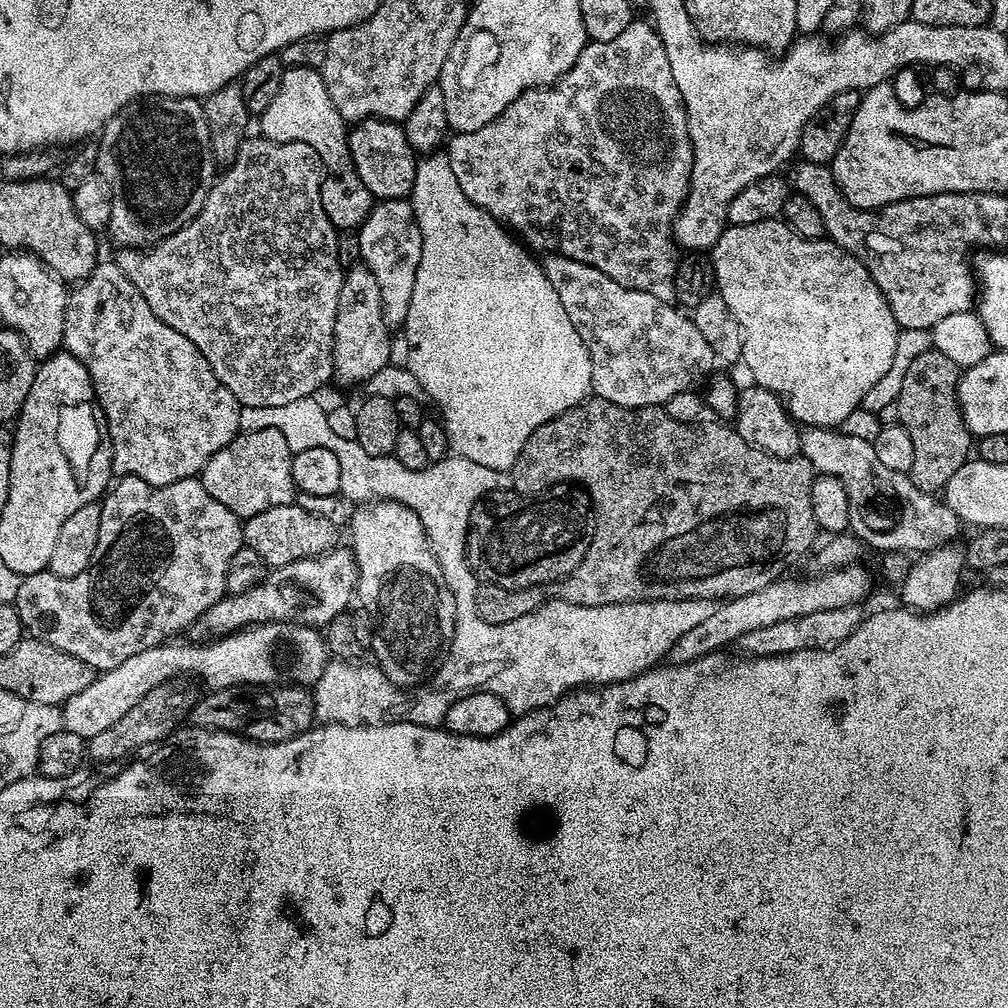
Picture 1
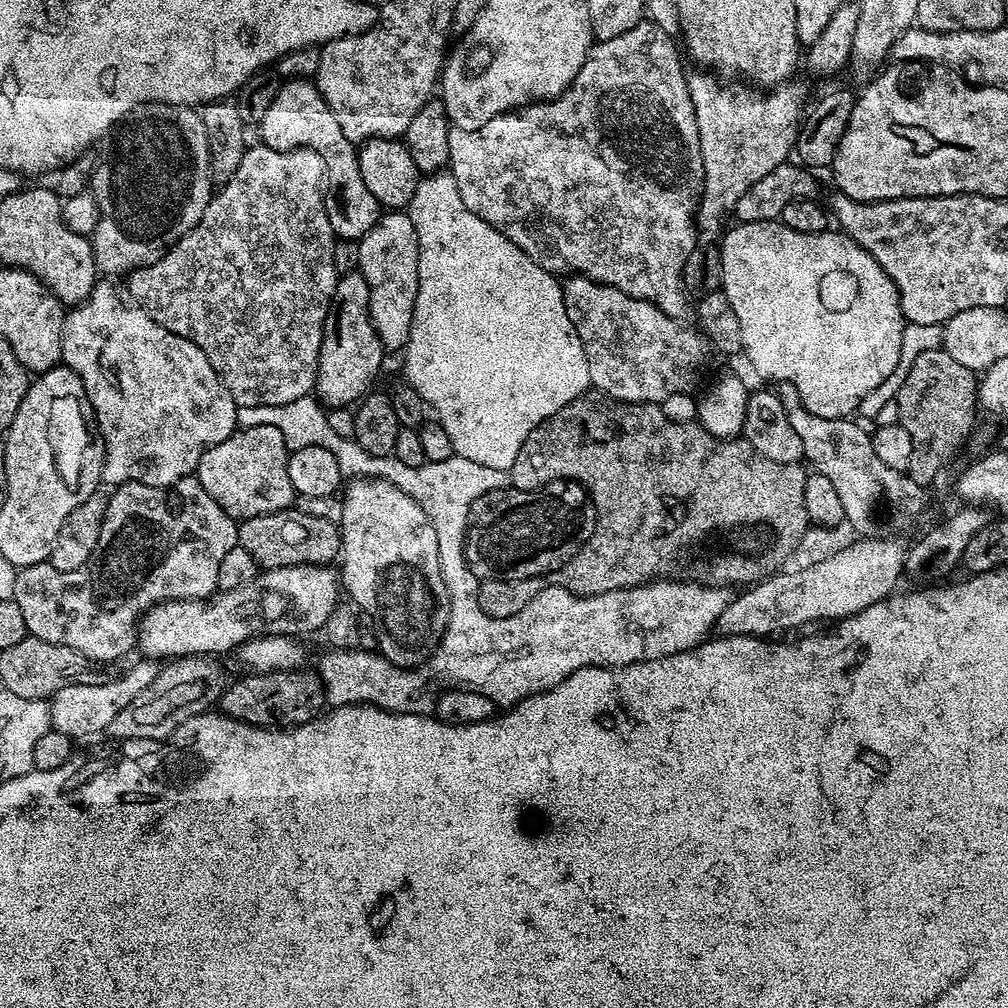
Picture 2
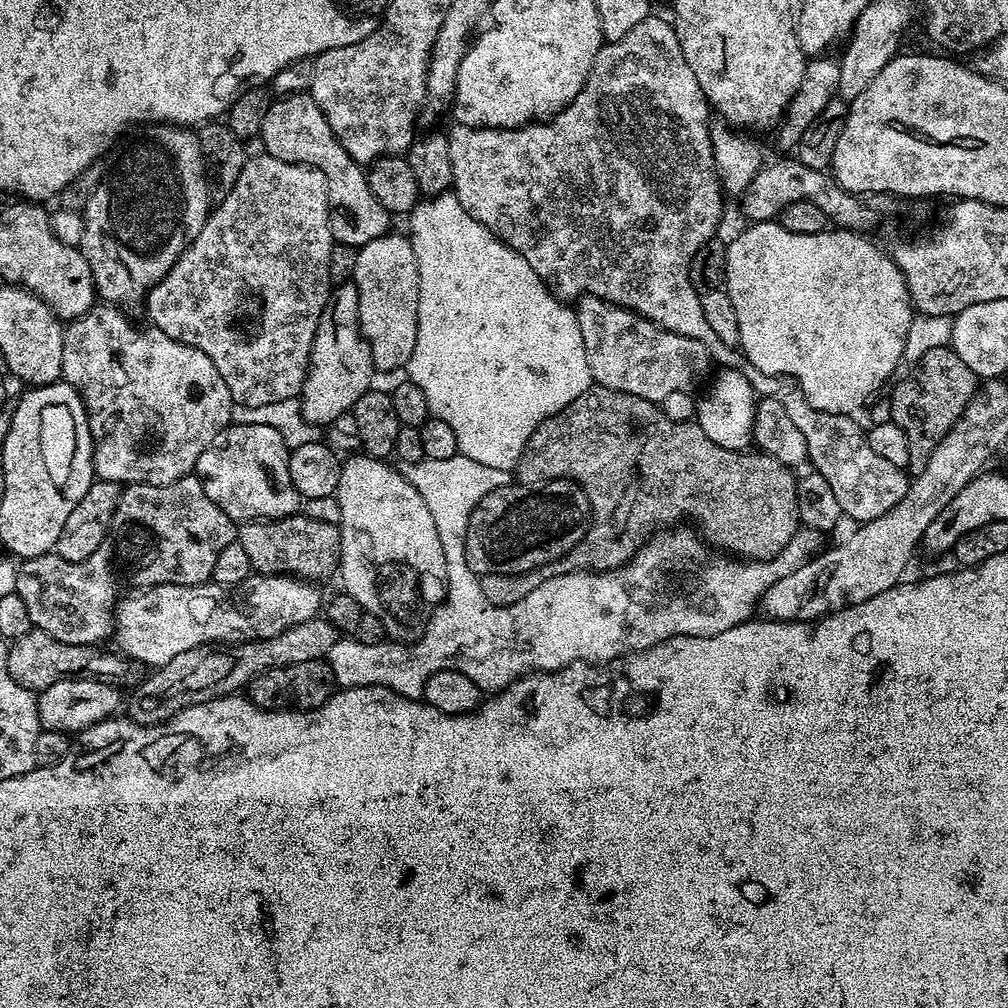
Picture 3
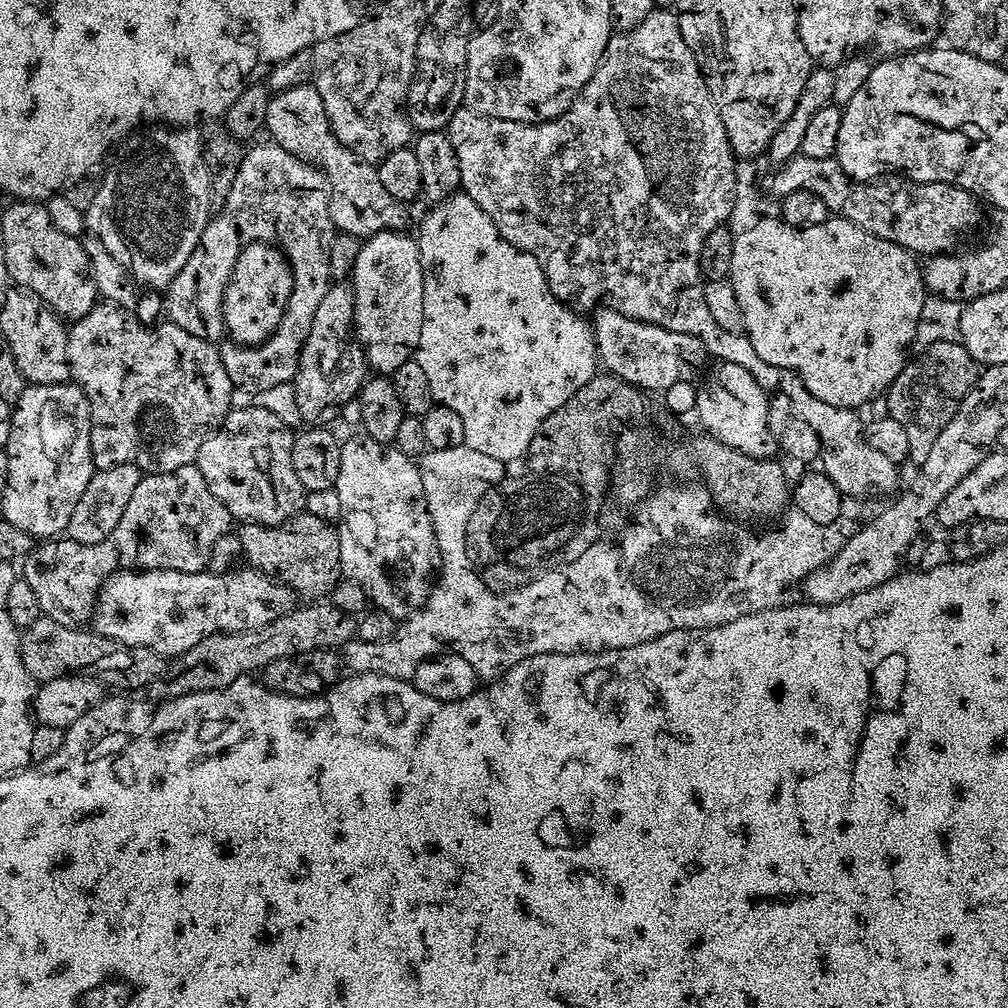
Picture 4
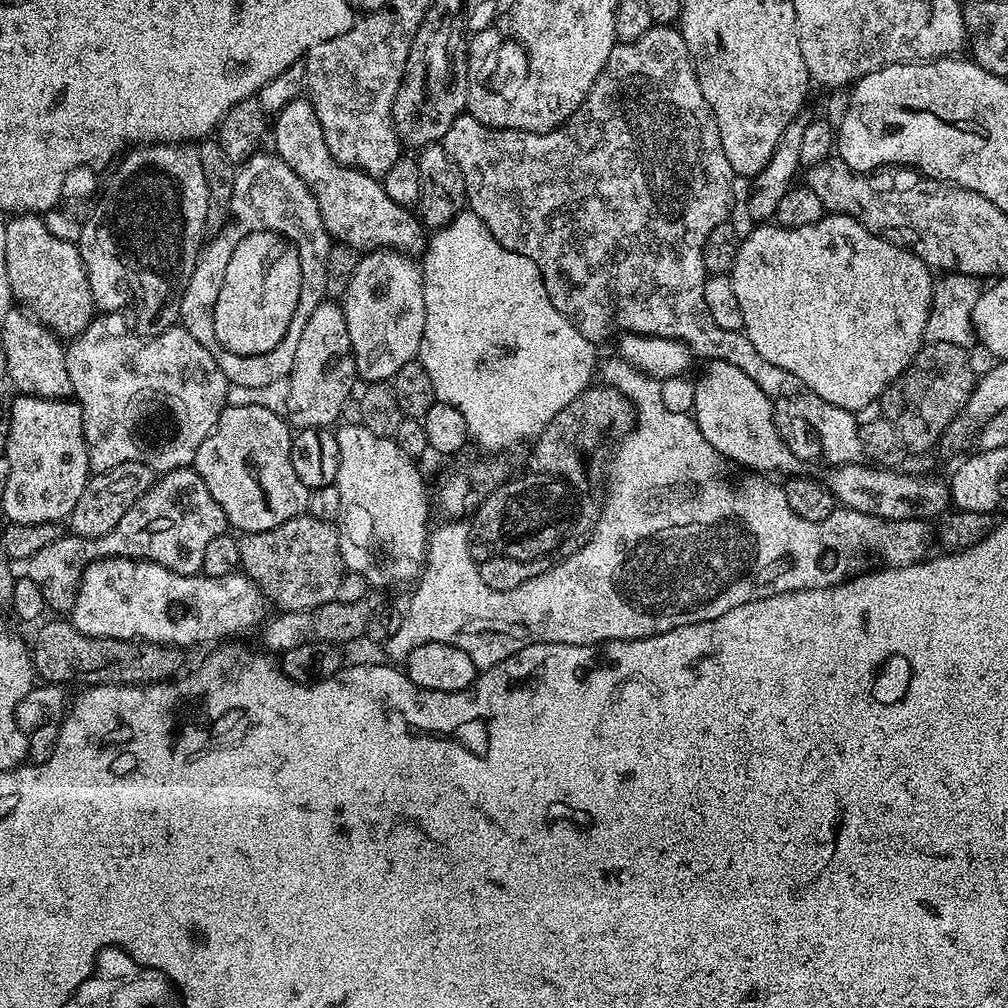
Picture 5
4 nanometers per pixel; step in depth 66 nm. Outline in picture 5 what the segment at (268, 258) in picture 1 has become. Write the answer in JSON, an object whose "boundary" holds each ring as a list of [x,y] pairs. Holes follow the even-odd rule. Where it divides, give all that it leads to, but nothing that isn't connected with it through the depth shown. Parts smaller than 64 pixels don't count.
{"boundary":[[[257,154],[251,156],[249,160],[243,161],[241,168],[244,169],[238,174],[235,173],[234,176],[232,198],[248,198],[248,196],[254,198],[254,194],[256,194],[256,198],[258,196],[262,196],[262,198],[278,196],[278,200],[288,198],[294,202],[294,208],[300,214],[300,222],[302,222],[300,226],[306,228],[306,232],[310,236],[308,240],[312,244],[314,258],[304,260],[302,265],[302,298],[298,298],[298,311],[294,314],[294,322],[290,322],[288,336],[282,338],[282,342],[278,342],[278,346],[274,350],[270,350],[266,354],[246,356],[243,359],[238,354],[230,354],[230,350],[223,348],[214,338],[214,302],[218,302],[218,290],[222,290],[226,262],[230,262],[230,254],[234,250],[234,246],[238,246],[238,242],[247,240],[253,228],[260,228],[260,224],[268,224],[268,220],[272,220],[272,216],[268,216],[268,212],[248,212],[248,216],[240,216],[240,212],[230,212],[230,219],[227,221],[229,224],[225,226],[224,232],[218,233],[212,241],[209,239],[201,247],[200,255],[196,257],[196,265],[192,267],[192,273],[182,285],[182,291],[178,297],[178,320],[180,316],[179,323],[190,334],[190,338],[202,342],[202,346],[206,346],[206,350],[210,350],[214,362],[218,362],[218,366],[224,369],[229,385],[260,387],[279,384],[292,372],[294,354],[298,350],[296,340],[302,338],[306,318],[310,318],[310,314],[314,314],[314,310],[326,296],[324,283],[326,282],[326,254],[330,247],[330,237],[322,222],[314,194],[305,186],[302,178],[298,178],[294,174],[294,170],[290,170],[290,166],[286,166],[286,162],[282,162],[279,156]]]}

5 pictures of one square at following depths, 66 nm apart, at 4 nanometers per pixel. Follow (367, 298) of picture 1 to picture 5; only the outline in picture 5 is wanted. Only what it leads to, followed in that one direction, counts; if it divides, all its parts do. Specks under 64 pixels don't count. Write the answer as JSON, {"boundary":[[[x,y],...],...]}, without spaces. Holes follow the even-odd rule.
{"boundary":[[[325,299],[316,307],[314,314],[306,318],[302,338],[296,341],[298,350],[294,354],[294,366],[286,378],[289,388],[286,419],[296,430],[327,429],[341,419],[340,411],[343,410],[352,387],[358,384],[356,363],[350,346],[350,334],[346,331],[343,307],[335,299]]]}

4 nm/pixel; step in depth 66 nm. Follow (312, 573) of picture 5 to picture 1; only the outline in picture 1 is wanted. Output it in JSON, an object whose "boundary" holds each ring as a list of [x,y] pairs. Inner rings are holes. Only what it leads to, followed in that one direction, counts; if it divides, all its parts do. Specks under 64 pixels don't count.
{"boundary":[[[295,502],[274,506],[270,510],[262,510],[262,514],[249,516],[243,521],[242,527],[245,545],[252,548],[269,569],[281,568],[302,558],[321,556],[338,544],[338,530],[333,524],[318,514],[310,514],[310,510],[302,510],[302,506]]]}

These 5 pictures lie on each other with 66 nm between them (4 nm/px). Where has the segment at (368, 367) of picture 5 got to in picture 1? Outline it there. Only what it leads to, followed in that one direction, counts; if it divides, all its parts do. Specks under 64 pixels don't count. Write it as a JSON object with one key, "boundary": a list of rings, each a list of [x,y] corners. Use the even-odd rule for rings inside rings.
{"boundary":[[[411,199],[381,200],[373,203],[370,214],[358,229],[360,258],[378,282],[382,294],[382,314],[390,326],[403,325],[410,298],[414,294],[414,274],[422,258],[422,234],[414,218]]]}

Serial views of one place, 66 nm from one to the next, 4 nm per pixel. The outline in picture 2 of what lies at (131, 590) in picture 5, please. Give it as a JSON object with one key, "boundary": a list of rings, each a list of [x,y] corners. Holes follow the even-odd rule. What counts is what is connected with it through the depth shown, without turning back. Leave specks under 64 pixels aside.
{"boundary":[[[299,564],[298,566],[282,566],[281,568],[269,568],[261,571],[254,578],[254,582],[246,582],[246,586],[242,586],[238,590],[215,591],[207,600],[169,600],[166,604],[157,604],[151,608],[146,615],[140,619],[138,628],[138,648],[145,657],[148,658],[179,658],[181,656],[207,656],[209,654],[220,654],[216,652],[228,652],[239,649],[240,645],[246,641],[252,640],[256,636],[294,636],[304,638],[307,632],[319,633],[324,627],[326,618],[330,618],[330,610],[334,610],[334,606],[342,596],[342,580],[338,575],[335,567],[325,566],[323,564]]]}

